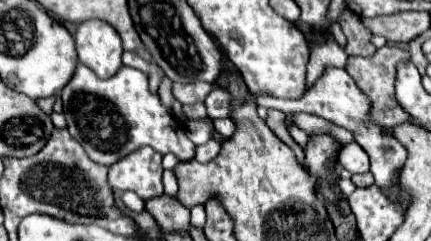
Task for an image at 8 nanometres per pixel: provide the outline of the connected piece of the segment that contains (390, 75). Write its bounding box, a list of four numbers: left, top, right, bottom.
[346,46,410,126]

